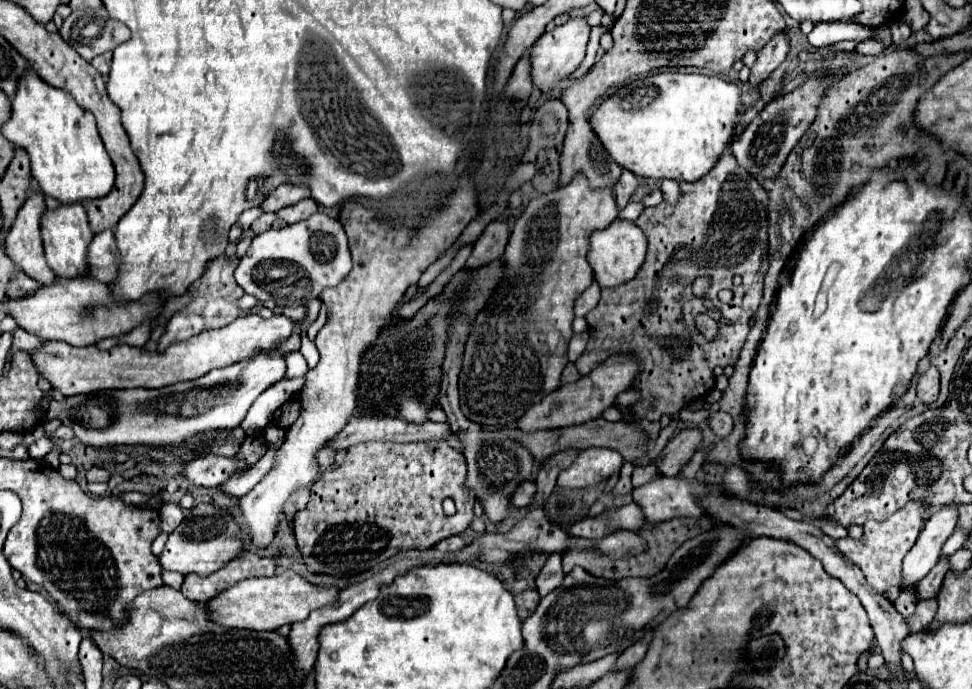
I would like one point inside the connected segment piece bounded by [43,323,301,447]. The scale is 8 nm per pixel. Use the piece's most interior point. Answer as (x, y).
(219, 400)

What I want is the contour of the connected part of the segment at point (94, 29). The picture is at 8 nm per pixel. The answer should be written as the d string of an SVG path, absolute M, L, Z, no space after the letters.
M87 9L73 11L59 29L59 35L87 61L113 51L119 43L129 39L129 29L107 17L105 11Z

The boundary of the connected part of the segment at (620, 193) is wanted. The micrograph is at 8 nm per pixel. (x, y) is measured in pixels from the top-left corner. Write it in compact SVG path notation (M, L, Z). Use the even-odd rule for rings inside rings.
M623 169L619 181L615 183L613 191L615 191L615 199L617 199L617 207L623 209L629 201L629 197L633 195L633 191L639 187L639 177L627 169Z

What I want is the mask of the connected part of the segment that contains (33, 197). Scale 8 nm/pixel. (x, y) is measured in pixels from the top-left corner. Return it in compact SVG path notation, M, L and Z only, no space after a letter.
M31 191L19 209L13 225L5 235L5 253L41 285L49 285L55 273L49 269L41 241L41 215L45 213L45 199L39 191Z

